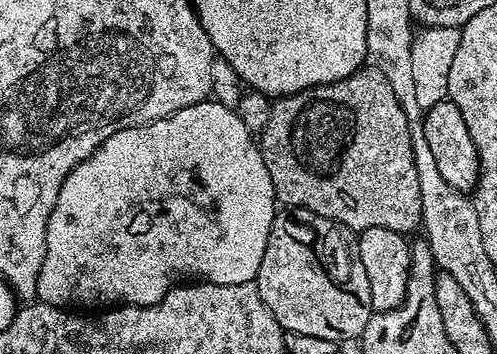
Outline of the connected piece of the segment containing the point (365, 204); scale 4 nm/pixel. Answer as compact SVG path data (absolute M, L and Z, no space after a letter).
M365 64L342 81L334 81L330 85L308 87L296 94L279 97L272 105L269 123L260 135L258 145L266 170L270 173L271 186L275 190L277 201L285 207L306 209L316 215L326 216L327 219L334 219L358 234L366 228L388 228L390 231L406 236L415 229L417 231L423 223L421 185L418 182L418 170L414 165L412 125L406 112L402 111L398 98L394 95L390 80L377 66Z

